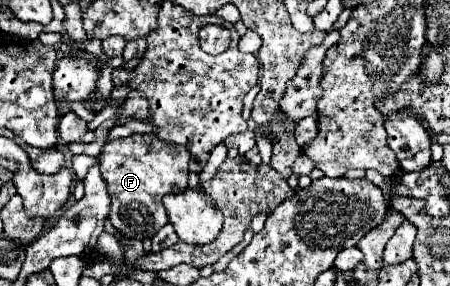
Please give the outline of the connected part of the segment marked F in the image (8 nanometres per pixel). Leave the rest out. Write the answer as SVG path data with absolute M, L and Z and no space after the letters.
M152 133L108 141L100 149L98 163L112 199L110 223L128 239L150 239L168 223L162 197L182 193L188 187L188 159L190 153L186 147L160 141Z

